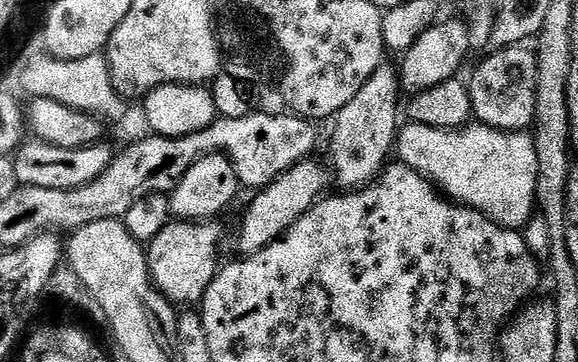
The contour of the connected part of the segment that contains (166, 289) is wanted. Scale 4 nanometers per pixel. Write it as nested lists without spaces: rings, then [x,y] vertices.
[[[170,220],[162,228],[162,232],[158,232],[158,236],[154,236],[151,242],[147,243],[148,270],[152,274],[152,282],[167,296],[169,302],[173,304],[203,303],[205,292],[216,278],[218,269],[216,257],[220,254],[220,241],[224,238],[223,232],[215,226],[216,224],[212,220]]]

